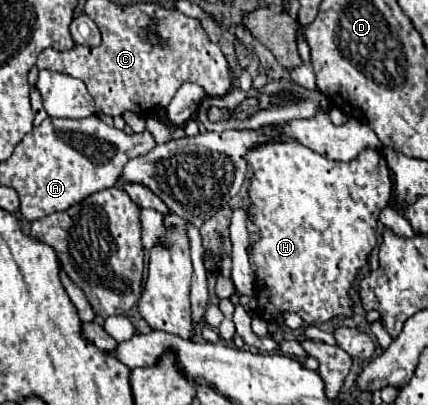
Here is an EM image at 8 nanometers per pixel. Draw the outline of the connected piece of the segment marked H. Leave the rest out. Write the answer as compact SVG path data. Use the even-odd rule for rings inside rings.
M273 141L251 149L247 161L253 167L247 217L259 229L259 239L249 251L249 261L257 275L257 315L279 323L279 331L285 327L285 313L297 313L307 325L321 325L333 317L351 317L353 301L349 291L377 247L377 215L391 197L385 155L375 149L363 149L351 161L331 161L295 141Z

